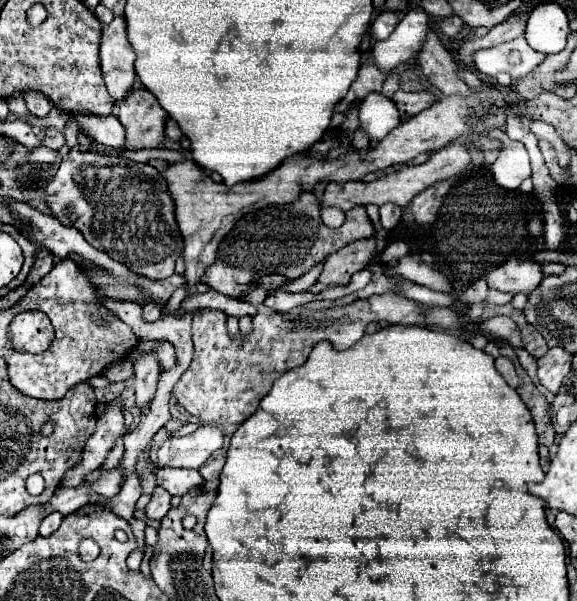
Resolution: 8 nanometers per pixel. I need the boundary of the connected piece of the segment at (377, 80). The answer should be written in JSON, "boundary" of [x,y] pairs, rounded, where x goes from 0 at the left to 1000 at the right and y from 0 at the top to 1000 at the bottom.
{"boundary":[[[641,103],[627,106],[627,113],[620,120],[620,130],[607,143],[607,173],[624,170],[627,160],[634,160],[634,153],[662,150],[666,130],[669,130],[669,123],[655,120],[655,113],[648,113],[648,106],[641,106]]]}

